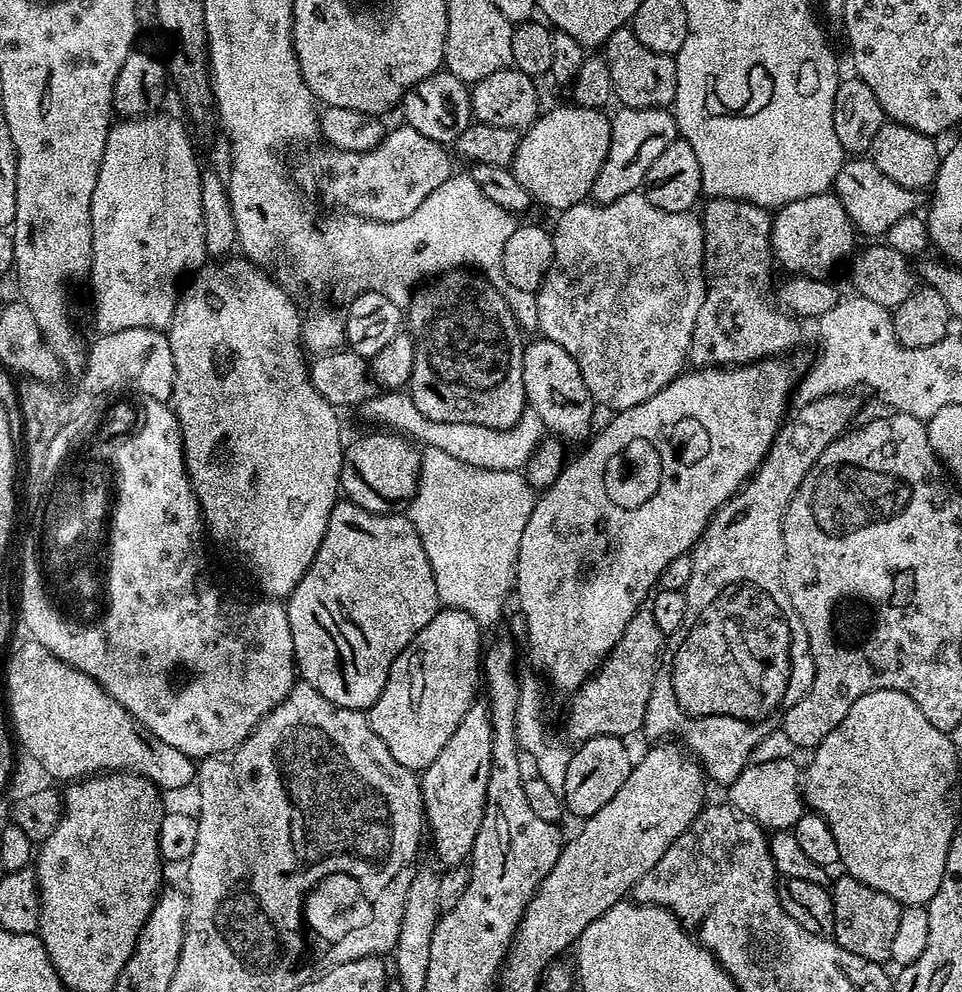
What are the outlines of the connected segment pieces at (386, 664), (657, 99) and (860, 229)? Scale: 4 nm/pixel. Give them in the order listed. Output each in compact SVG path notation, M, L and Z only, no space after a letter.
M344 498L332 508L326 526L326 534L322 538L322 546L318 546L318 554L314 554L314 562L306 570L302 582L298 582L298 586L292 595L287 597L286 607L288 609L288 621L290 622L290 634L294 642L294 654L296 655L294 664L299 675L300 672L304 675L301 676L303 683L314 686L314 690L318 690L318 694L322 694L322 698L326 698L338 706L367 710L374 706L374 702L378 702L378 698L388 681L390 666L394 666L398 654L402 654L417 632L421 632L436 617L442 605L438 598L438 590L434 586L434 574L430 570L430 558L426 558L426 550L422 550L422 538L418 538L418 530L414 530L412 521L408 519L407 515L367 512L357 504L353 504L351 500Z
M625 26L618 30L614 30L609 38L602 45L602 55L606 63L610 66L610 82L612 83L613 97L623 107L626 108L668 108L675 105L676 91L678 90L678 74L676 73L676 62L672 56L666 54L658 54L654 50L650 50L646 46L642 46L642 42L638 42L638 38L633 34L631 27Z
M848 158L838 170L834 185L834 194L842 202L850 222L861 237L883 237L898 222L898 218L906 218L906 214L919 209L921 193L915 188L898 186L874 166L871 158Z

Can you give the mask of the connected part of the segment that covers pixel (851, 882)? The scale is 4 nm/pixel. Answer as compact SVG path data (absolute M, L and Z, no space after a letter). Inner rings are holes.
M847 874L833 879L830 884L832 905L834 906L834 930L832 936L836 944L850 954L858 954L858 958L866 958L875 964L891 961L890 946L894 942L894 933L898 930L898 918L901 905L890 894L882 894L882 890L874 890L874 886L866 886L866 882L858 882L858 878Z

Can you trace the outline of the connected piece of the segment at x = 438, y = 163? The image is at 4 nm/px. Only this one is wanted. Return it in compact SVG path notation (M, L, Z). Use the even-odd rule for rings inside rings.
M407 126L399 127L393 132L392 129L385 131L382 142L378 142L374 150L343 152L319 146L302 153L296 160L296 169L290 172L295 187L308 196L320 195L322 203L346 210L349 216L378 222L410 218L427 196L453 176L453 157L449 149L434 142L434 138L426 138L426 134L418 134L418 130Z

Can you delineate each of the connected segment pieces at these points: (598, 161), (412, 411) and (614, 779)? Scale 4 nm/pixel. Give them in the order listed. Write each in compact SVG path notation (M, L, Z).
M552 108L541 111L536 121L521 135L518 150L514 154L510 165L518 182L526 186L537 205L545 204L548 208L563 210L583 204L589 199L594 178L598 178L598 170L602 170L602 162L606 162L606 154L610 150L610 134L612 122L607 111L599 108Z
M404 390L379 391L377 396L359 405L358 412L372 420L381 420L384 423L381 425L421 445L450 454L458 458L458 462L467 462L469 466L482 466L482 470L515 472L523 469L532 451L546 436L544 423L540 421L538 414L531 410L525 410L518 423L506 430L490 430L490 426L478 426L470 422L434 422L434 418L426 418L426 414L422 414L418 406L414 406L414 398L410 398Z
M595 736L583 741L580 749L572 752L570 762L566 766L566 782L564 783L564 807L579 818L587 818L598 814L618 790L622 790L622 782L630 778L634 756L628 753L628 748L623 739L618 736Z

